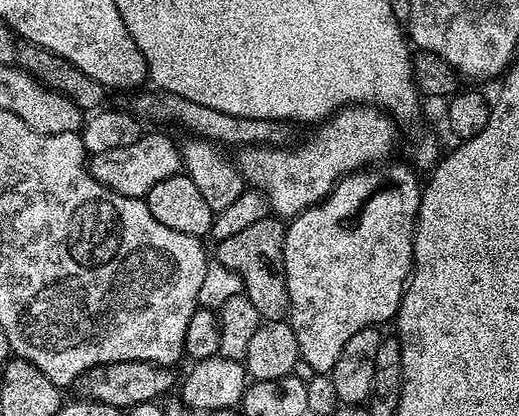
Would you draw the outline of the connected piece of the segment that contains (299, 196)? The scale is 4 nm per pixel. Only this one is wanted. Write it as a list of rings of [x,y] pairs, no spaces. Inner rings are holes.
[[[371,104],[345,106],[331,117],[323,119],[312,134],[297,150],[283,146],[245,146],[239,151],[238,165],[240,174],[249,187],[260,191],[268,200],[273,215],[284,220],[291,220],[304,210],[316,206],[336,187],[340,179],[356,170],[365,169],[373,164],[380,164],[389,157],[388,149],[392,146],[392,126],[389,115],[379,111]]]

